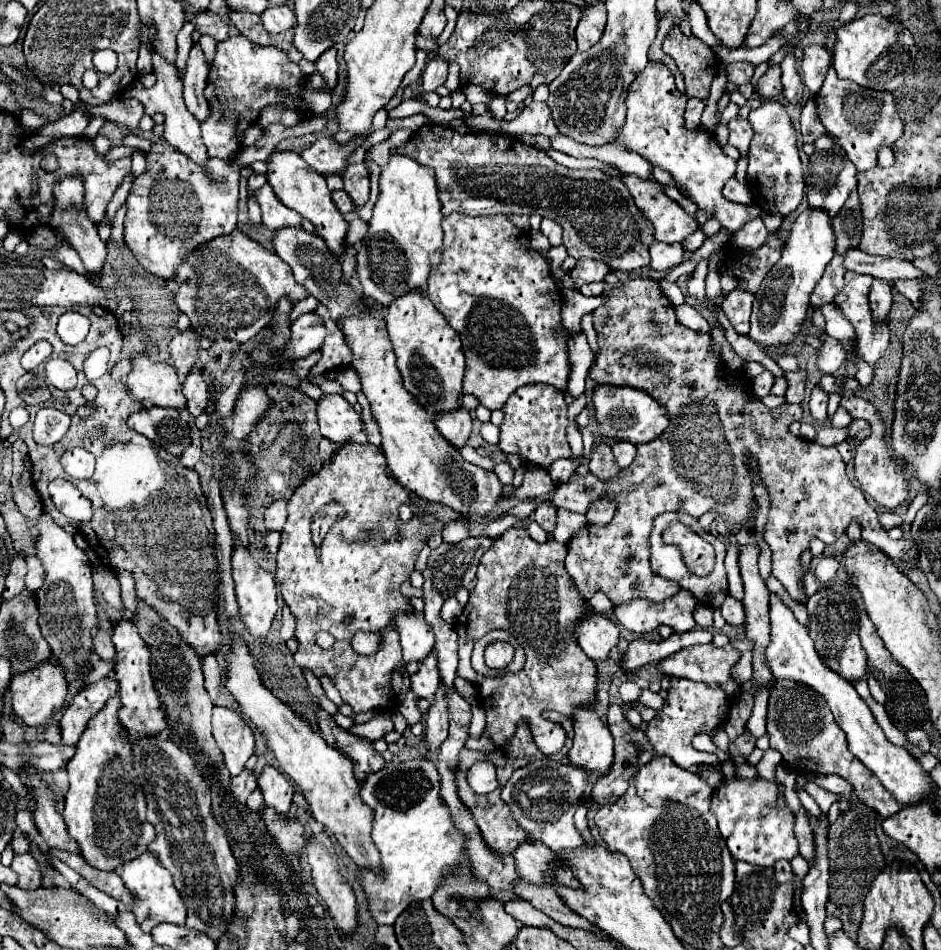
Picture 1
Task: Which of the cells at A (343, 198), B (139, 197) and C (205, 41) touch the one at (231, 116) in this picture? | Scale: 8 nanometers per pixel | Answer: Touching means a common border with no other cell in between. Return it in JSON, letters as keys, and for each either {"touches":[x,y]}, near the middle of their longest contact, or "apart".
{"A":"apart","B":{"touches":[221,159]},"C":{"touches":[213,53]}}

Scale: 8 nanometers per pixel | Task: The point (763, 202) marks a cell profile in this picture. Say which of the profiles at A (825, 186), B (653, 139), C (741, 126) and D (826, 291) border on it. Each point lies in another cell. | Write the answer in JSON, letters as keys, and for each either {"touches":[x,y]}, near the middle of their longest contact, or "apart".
{"A":{"touches":[804,179]},"B":{"touches":[757,206]},"C":{"touches":[751,137]},"D":"apart"}

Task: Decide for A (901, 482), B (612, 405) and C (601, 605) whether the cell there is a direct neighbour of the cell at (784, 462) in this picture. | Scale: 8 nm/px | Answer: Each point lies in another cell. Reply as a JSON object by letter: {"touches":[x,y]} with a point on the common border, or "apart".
{"A":{"touches":[863,492]},"B":{"touches":[651,398]},"C":{"touches":[604,593]}}

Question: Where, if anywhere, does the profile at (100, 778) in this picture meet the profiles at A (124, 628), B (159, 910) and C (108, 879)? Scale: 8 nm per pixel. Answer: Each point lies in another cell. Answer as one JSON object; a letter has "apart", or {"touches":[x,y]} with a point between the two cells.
{"A":{"touches":[118,711]},"B":{"touches":[130,860]},"C":{"touches":[95,867]}}

